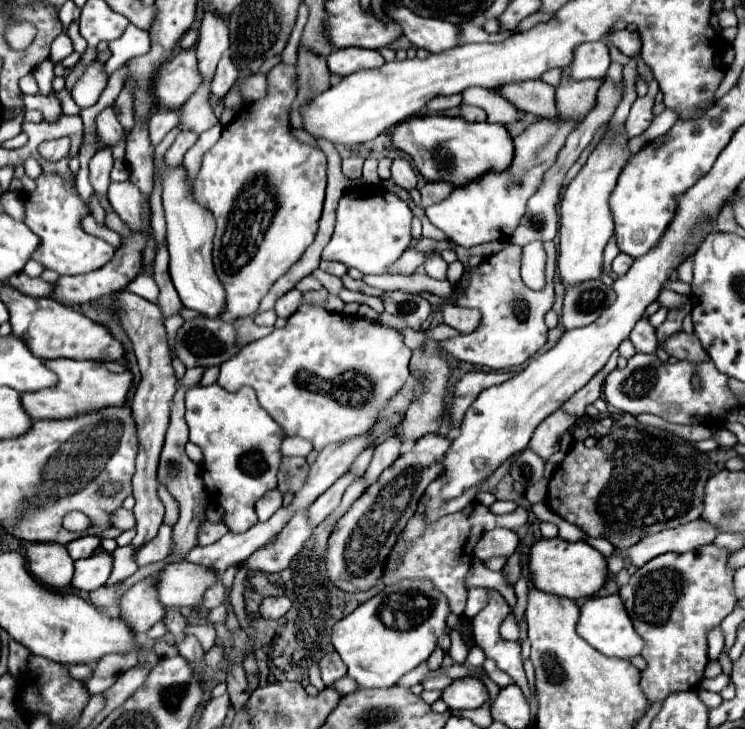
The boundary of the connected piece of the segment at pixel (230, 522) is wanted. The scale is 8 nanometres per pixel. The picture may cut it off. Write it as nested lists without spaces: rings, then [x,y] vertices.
[[[216,383],[210,387],[198,385],[190,389],[190,393],[186,393],[186,423],[190,427],[190,441],[202,449],[202,479],[206,483],[210,499],[224,507],[224,523],[230,527],[230,531],[244,533],[258,521],[254,503],[266,491],[276,487],[276,473],[282,459],[280,443],[286,433],[282,433],[278,423],[260,407],[252,389],[230,393]]]

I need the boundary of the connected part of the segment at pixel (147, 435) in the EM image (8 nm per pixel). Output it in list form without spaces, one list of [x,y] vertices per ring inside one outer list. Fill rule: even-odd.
[[[118,291],[114,295],[114,311],[118,315],[120,327],[124,329],[124,333],[128,335],[128,339],[132,341],[134,353],[138,357],[138,365],[142,371],[142,381],[132,397],[132,415],[136,421],[136,429],[138,429],[138,457],[136,457],[136,473],[132,477],[132,487],[134,487],[134,515],[136,515],[136,537],[130,545],[126,547],[116,547],[116,551],[112,553],[112,573],[106,581],[106,585],[116,585],[122,583],[124,579],[128,579],[130,575],[136,573],[138,565],[136,565],[136,549],[142,547],[144,543],[148,543],[150,539],[156,537],[158,527],[162,525],[164,519],[164,505],[158,499],[158,479],[156,479],[156,469],[158,469],[158,459],[160,459],[160,449],[164,445],[164,435],[168,429],[168,421],[170,421],[170,403],[172,397],[176,393],[176,371],[172,367],[172,355],[168,349],[168,339],[166,339],[166,329],[164,329],[164,321],[162,321],[162,311],[156,303],[150,303],[130,291]]]

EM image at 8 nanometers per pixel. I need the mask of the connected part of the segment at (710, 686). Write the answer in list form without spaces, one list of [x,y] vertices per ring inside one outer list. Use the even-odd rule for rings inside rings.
[[[722,673],[722,675],[714,677],[714,679],[704,679],[704,681],[698,685],[698,689],[708,689],[708,691],[716,691],[716,693],[720,693],[726,685],[728,685],[728,677]]]

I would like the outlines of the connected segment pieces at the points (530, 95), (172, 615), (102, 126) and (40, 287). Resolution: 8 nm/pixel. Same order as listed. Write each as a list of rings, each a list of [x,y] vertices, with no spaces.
[[[522,81],[518,85],[506,85],[506,89],[498,89],[498,93],[504,93],[514,105],[520,105],[518,109],[532,113],[536,117],[558,117],[554,93],[556,89],[544,81]]]
[[[166,611],[164,613],[164,623],[166,623],[168,631],[174,633],[176,639],[178,639],[178,643],[180,643],[182,637],[184,637],[184,627],[188,625],[186,623],[186,617],[180,611]]]
[[[106,107],[106,109],[102,109],[102,111],[98,113],[98,117],[96,117],[96,129],[98,129],[98,133],[100,133],[100,139],[102,139],[104,143],[108,143],[110,147],[116,145],[116,143],[120,141],[122,133],[124,133],[124,131],[122,131],[122,125],[118,123],[116,113],[114,113],[112,107]]]
[[[16,273],[14,277],[10,277],[8,285],[20,291],[22,295],[30,295],[30,297],[46,297],[46,293],[50,293],[50,289],[54,287],[52,283],[46,283],[42,279],[32,279],[24,273]]]

